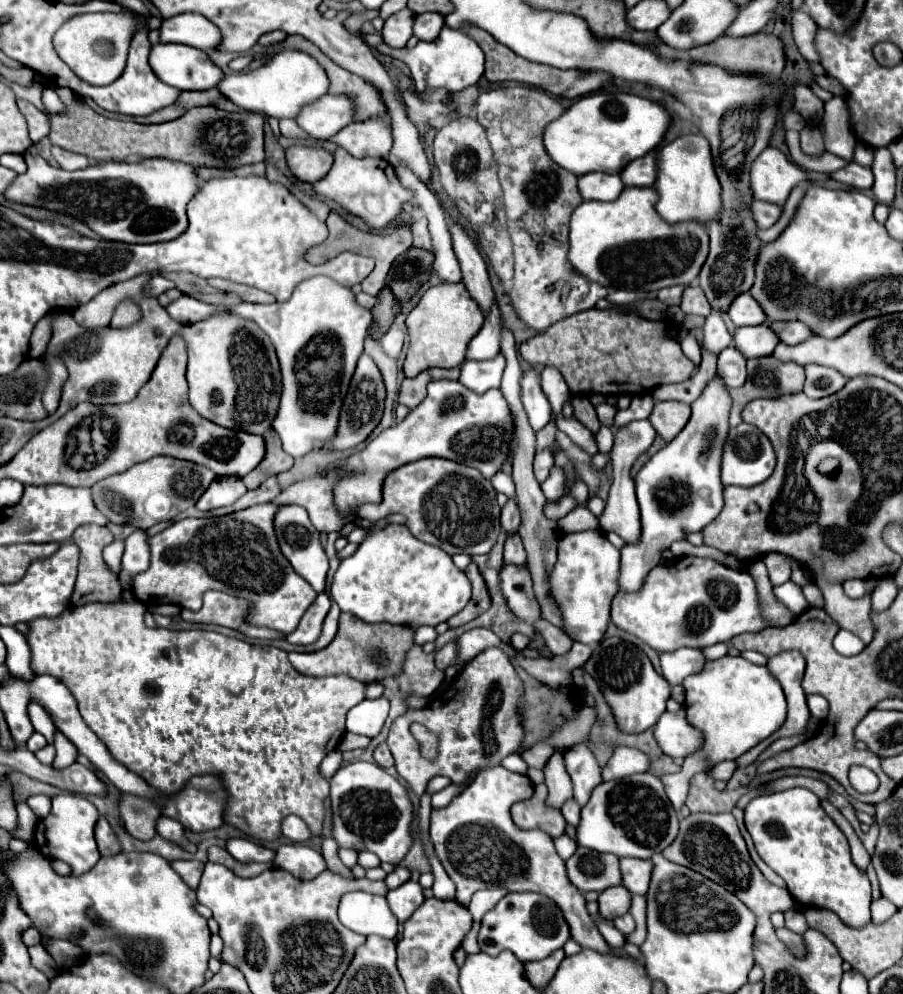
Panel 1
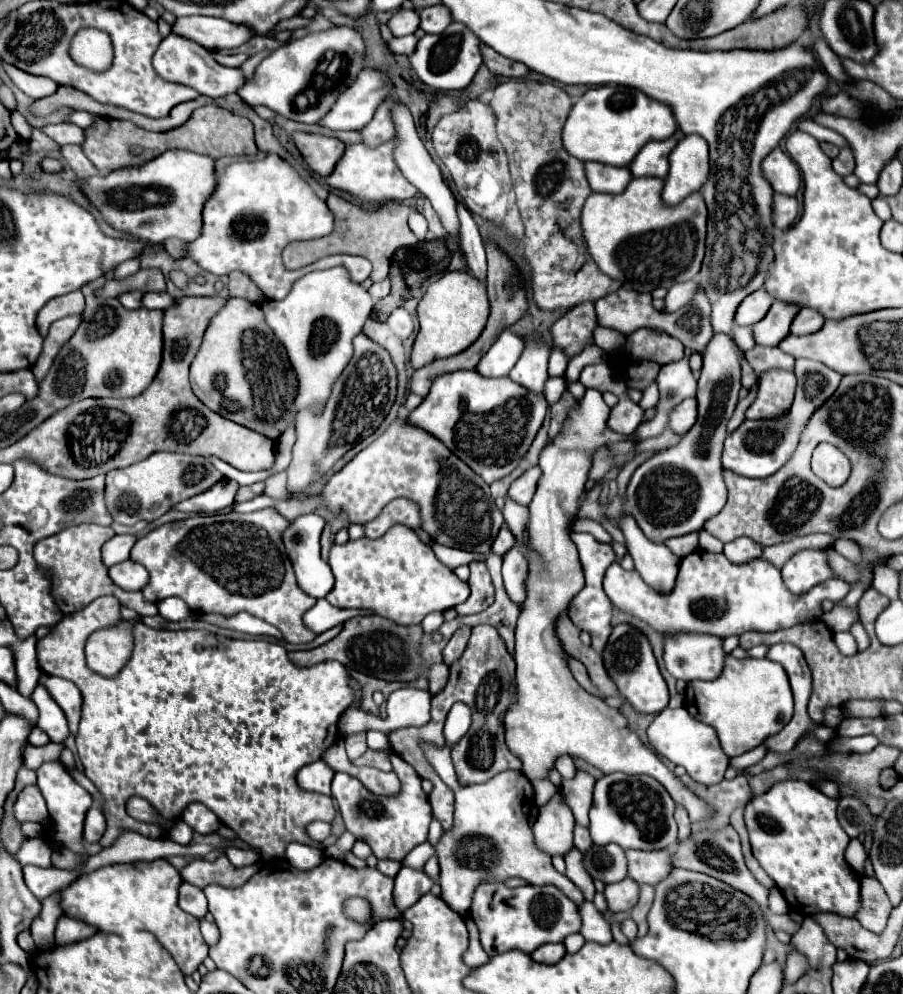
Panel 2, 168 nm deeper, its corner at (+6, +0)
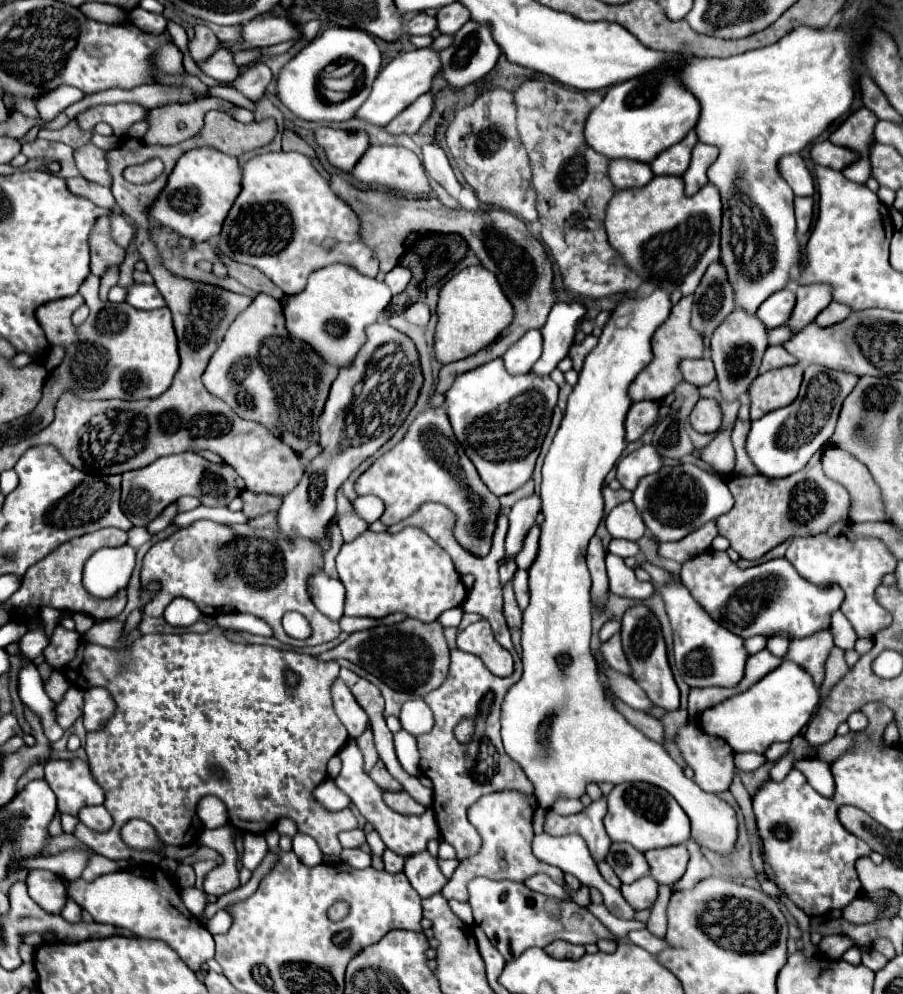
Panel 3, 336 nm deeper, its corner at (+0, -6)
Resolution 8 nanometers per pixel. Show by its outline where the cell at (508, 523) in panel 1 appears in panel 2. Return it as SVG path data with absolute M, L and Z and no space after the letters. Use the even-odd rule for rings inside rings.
M504 525L504 527L500 529L500 533L498 533L494 545L492 545L492 553L504 557L512 547L514 547L514 535L512 535L510 529Z

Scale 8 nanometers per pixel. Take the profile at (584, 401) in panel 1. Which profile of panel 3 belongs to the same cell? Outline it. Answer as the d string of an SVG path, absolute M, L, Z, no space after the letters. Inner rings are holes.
M654 401L634 403L626 415L628 441L636 441L656 421L656 413L658 413L658 405Z

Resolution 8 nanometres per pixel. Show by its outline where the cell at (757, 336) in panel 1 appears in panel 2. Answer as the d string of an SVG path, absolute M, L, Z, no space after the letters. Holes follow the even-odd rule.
M774 301L768 315L752 327L756 343L778 345L790 333L790 325L800 309L800 305L786 305L784 301Z

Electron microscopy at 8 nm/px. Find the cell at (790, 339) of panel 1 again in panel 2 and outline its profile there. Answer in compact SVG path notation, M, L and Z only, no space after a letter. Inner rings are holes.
M802 309L796 319L792 321L792 327L790 327L790 333L794 335L808 335L808 333L814 333L818 329L822 329L824 325L824 317L816 311L816 309Z

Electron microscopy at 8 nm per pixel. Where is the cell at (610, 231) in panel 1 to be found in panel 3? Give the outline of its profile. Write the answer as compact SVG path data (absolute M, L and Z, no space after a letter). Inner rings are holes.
M654 177L648 185L640 189L616 191L606 207L606 235L610 247L622 257L628 269L632 269L644 281L656 281L660 289L668 293L680 291L682 295L692 295L700 285L702 275L708 265L718 261L720 253L720 193L716 187L706 185L696 195L684 195L682 177Z

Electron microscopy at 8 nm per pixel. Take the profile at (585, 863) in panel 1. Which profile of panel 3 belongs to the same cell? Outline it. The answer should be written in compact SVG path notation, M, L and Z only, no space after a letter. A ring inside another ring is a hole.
M612 843L606 861L622 883L634 883L636 879L648 875L648 863L644 863L644 855L634 847L628 847L628 843Z

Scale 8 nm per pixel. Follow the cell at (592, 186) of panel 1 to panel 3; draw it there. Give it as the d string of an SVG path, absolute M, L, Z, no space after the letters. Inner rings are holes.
M626 159L608 163L608 177L618 191L644 187L654 175L648 163L628 163Z

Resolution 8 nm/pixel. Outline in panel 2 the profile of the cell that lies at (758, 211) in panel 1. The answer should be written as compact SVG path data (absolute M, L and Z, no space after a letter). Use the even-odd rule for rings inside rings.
M782 193L774 195L774 225L776 229L790 229L798 217L798 199Z

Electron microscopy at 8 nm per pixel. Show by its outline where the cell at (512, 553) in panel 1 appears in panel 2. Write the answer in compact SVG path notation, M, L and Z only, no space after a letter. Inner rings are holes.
M512 547L506 555L504 555L504 565L502 565L502 577L504 577L504 587L508 597L514 603L522 603L526 599L526 589L524 589L524 581L526 581L526 573L528 573L528 561L524 557L524 553L518 547Z

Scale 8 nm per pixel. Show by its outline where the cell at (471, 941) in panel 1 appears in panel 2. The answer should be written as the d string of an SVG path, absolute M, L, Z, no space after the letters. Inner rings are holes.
M466 917L464 921L466 921L468 933L470 933L470 947L468 947L468 951L464 953L464 961L466 961L466 965L468 965L468 967L476 969L476 967L480 967L480 965L488 963L488 959L490 959L490 957L486 955L486 951L484 951L484 949L482 949L482 945L480 945L480 937L478 937L478 929L476 929L474 921L472 921L470 917Z

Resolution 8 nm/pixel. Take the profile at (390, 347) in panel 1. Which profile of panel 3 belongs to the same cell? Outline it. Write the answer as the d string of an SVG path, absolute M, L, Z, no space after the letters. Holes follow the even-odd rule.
M414 303L414 305L410 305L410 307L404 311L404 317L406 317L408 323L426 327L426 323L428 323L428 319L430 319L430 309L428 309L426 303Z

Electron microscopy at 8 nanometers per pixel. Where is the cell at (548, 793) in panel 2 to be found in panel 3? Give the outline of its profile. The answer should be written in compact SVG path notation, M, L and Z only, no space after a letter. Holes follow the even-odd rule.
M560 797L554 805L552 805L552 811L554 813L560 813L560 815L570 815L570 813L578 813L584 805L580 803L580 799L566 799L566 797Z

